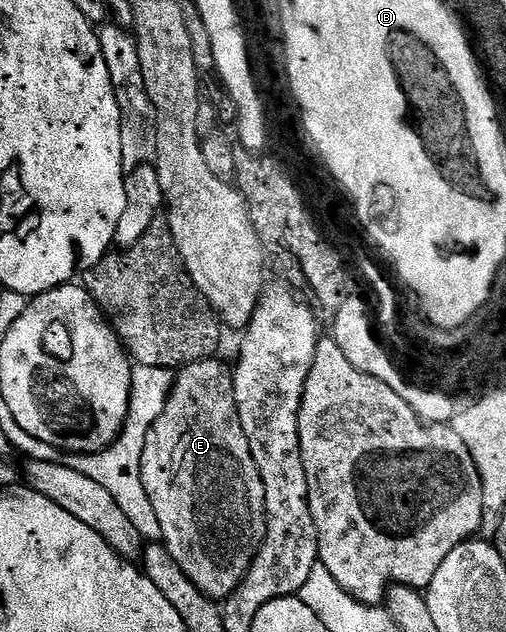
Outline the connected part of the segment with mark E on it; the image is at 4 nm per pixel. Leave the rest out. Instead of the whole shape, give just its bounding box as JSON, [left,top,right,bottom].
[140,359,264,599]

